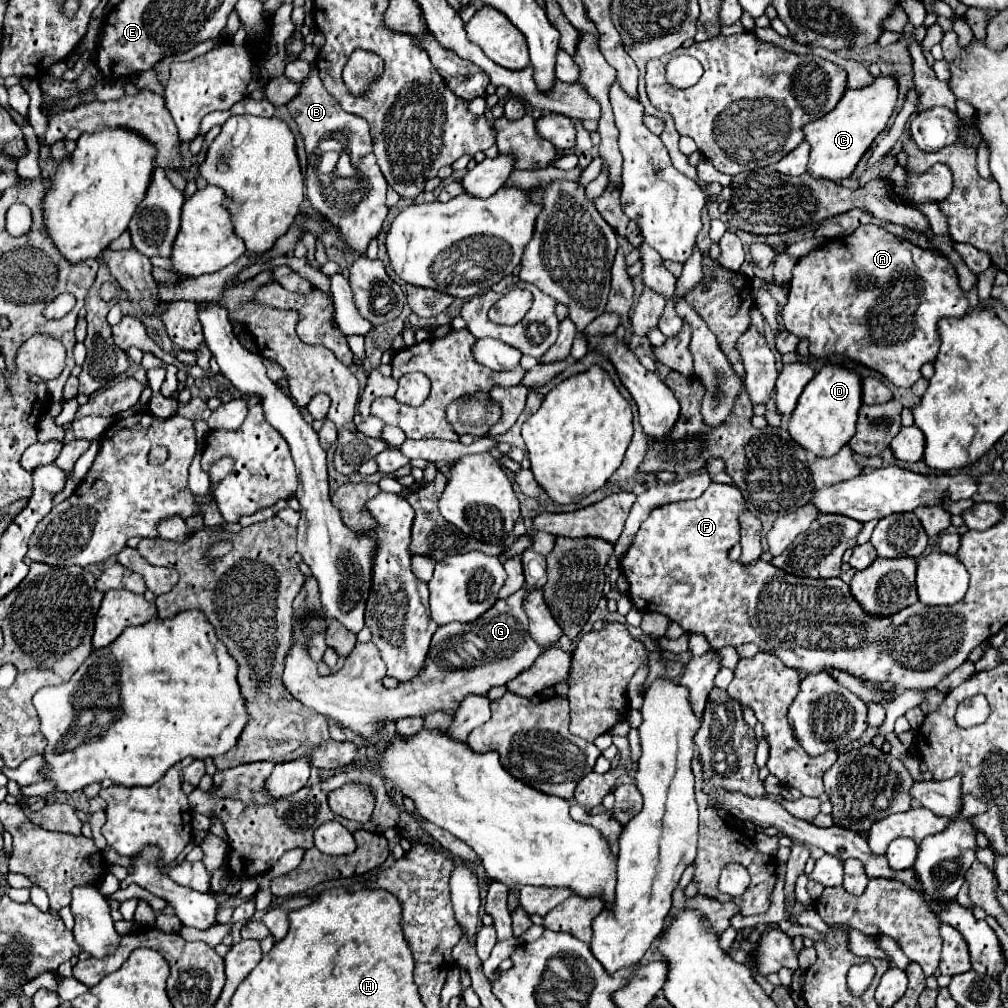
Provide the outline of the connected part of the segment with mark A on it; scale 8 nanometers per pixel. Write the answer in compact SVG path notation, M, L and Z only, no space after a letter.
M865 224L849 236L827 240L821 248L797 260L783 320L785 328L799 340L809 340L809 352L813 356L821 360L845 356L855 364L883 374L895 386L911 388L921 378L921 366L933 362L939 352L937 322L941 318L961 318L967 310L967 296L959 288L957 272L945 256L897 238L877 224Z

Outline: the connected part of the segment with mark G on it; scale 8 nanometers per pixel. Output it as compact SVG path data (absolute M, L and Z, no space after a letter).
M305 588L293 600L293 642L291 652L285 658L283 684L293 698L301 704L313 708L325 718L333 718L343 728L353 730L363 740L371 744L381 742L381 732L385 724L397 722L407 716L425 718L431 712L447 712L455 714L461 700L469 694L487 696L493 686L503 686L537 660L541 652L545 652L527 630L527 614L523 610L525 588L515 592L505 600L497 600L485 616L473 620L473 624L451 622L439 626L433 634L431 648L425 660L425 668L413 680L399 682L395 688L385 688L385 664L377 652L373 642L357 642L354 649L345 658L340 671L331 676L319 676L315 662L307 652L309 632L325 630L327 620L317 612L309 612L305 606Z

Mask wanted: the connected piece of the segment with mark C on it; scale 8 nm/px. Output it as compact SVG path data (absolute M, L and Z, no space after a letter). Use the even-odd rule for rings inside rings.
M879 76L871 86L865 86L861 90L847 90L841 102L835 110L825 114L823 118L809 122L803 128L805 142L801 142L795 150L791 150L783 160L777 162L777 172L789 174L789 176L801 176L807 168L807 172L813 178L825 178L833 182L841 182L843 178L849 178L863 154L869 150L877 134L881 134L887 126L887 120L895 108L897 102L897 80L893 76ZM811 146L811 156L809 156Z

